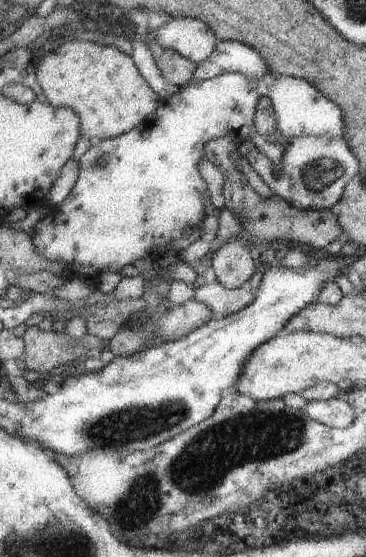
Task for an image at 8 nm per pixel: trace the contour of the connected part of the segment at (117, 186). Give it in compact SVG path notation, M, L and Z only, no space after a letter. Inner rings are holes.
M230 72L225 73L219 76L216 76L212 79L205 79L204 81L193 81L191 84L187 84L185 88L181 88L181 90L176 90L167 100L163 100L163 104L158 106L157 112L155 112L155 116L150 120L145 120L139 125L136 129L133 129L131 132L122 134L114 139L107 139L97 143L96 145L90 147L90 149L80 158L80 174L79 177L74 184L71 192L68 194L67 198L64 199L61 203L57 204L56 207L50 207L47 209L47 215L44 219L41 219L39 222L35 223L31 232L32 242L34 244L34 248L38 251L38 253L47 260L56 262L56 263L65 263L65 270L61 276L63 276L65 281L81 280L82 282L95 282L95 289L97 288L99 276L101 274L105 274L105 272L119 272L119 270L131 267L135 262L139 262L139 260L143 260L143 258L147 258L147 260L151 260L153 264L155 264L156 260L161 257L163 252L167 252L169 250L177 251L174 249L169 249L173 247L173 242L182 236L189 236L189 232L195 227L200 228L202 222L205 220L205 202L209 198L211 200L210 193L208 192L208 186L203 178L203 175L200 171L199 163L202 161L204 156L204 148L211 142L212 140L222 139L223 137L230 136L234 139L238 144L241 142L245 142L245 140L249 140L254 143L255 148L259 149L264 155L267 154L270 160L273 160L273 164L275 164L275 174L279 175L280 173L280 160L284 154L284 147L280 143L275 143L276 141L271 141L271 139L265 140L265 138L261 138L261 136L257 135L255 132L255 124L253 124L253 116L255 116L255 110L257 110L257 104L259 104L259 98L263 98L263 96L267 96L269 98L272 108L275 112L277 128L275 133L277 135L282 135L283 137L293 137L293 136L324 136L328 139L334 139L337 137L343 137L346 133L346 118L342 113L342 110L337 106L330 98L327 98L326 94L323 94L323 91L320 91L318 87L313 86L308 80L289 76L289 75L277 75L273 72L267 73L265 76L261 78L253 78L238 72ZM99 156L105 157L105 164L103 168L95 167L97 164L97 160L99 160Z

